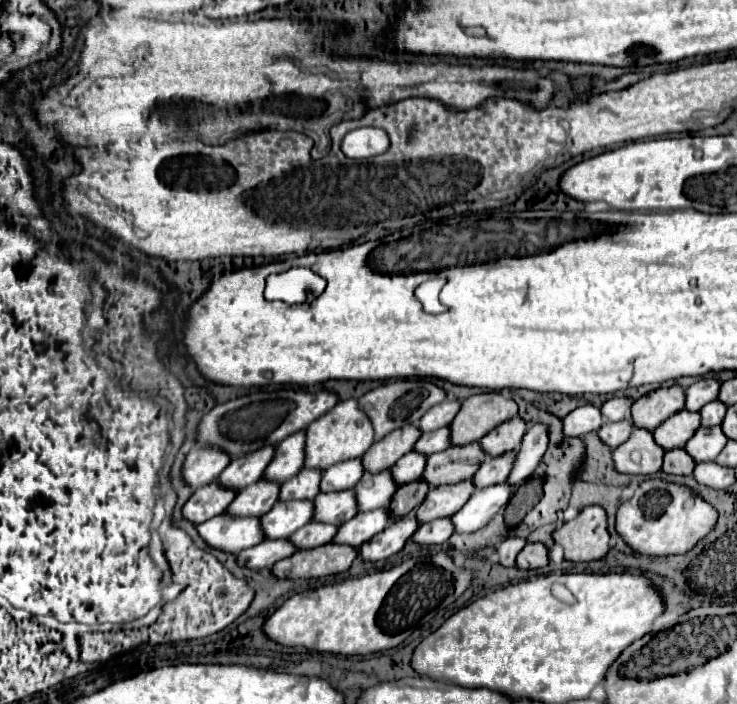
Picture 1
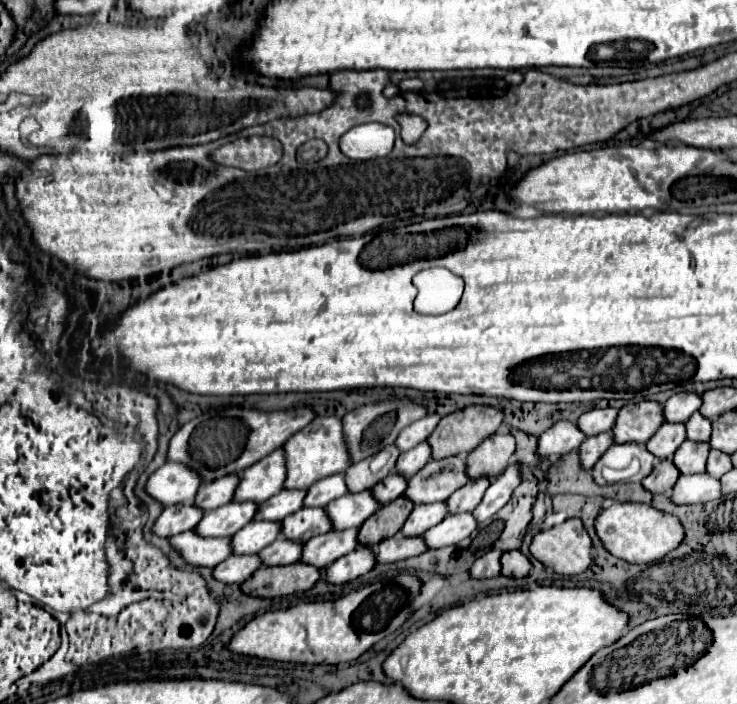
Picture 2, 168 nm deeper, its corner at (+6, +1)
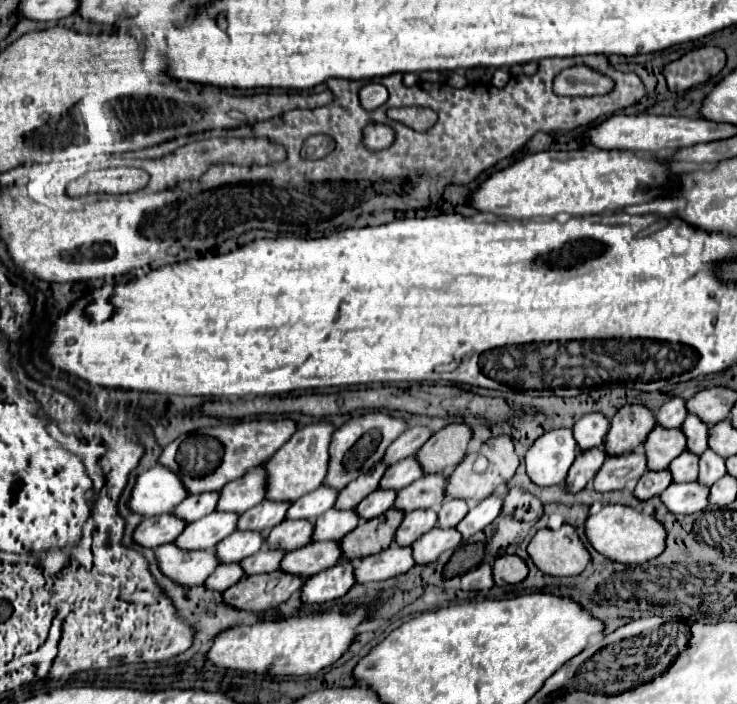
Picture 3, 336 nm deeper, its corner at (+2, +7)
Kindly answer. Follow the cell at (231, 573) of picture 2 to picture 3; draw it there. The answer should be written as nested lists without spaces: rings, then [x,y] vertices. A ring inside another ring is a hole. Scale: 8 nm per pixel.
[[[236,563],[236,565],[218,565],[216,571],[212,573],[212,577],[208,577],[204,581],[204,585],[212,591],[224,591],[228,587],[232,587],[234,583],[238,583],[240,579],[244,577],[244,571],[242,567]]]

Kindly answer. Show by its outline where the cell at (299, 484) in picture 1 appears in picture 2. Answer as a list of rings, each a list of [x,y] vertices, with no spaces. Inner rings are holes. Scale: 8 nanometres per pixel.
[[[282,489],[274,497],[260,503],[256,511],[256,519],[284,519],[296,513],[304,505],[306,489]]]

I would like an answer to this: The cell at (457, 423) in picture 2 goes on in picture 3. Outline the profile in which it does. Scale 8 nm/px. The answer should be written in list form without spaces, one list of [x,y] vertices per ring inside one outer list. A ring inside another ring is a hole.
[[[446,425],[434,433],[416,453],[416,459],[424,473],[442,473],[456,467],[464,455],[470,441],[468,425]]]

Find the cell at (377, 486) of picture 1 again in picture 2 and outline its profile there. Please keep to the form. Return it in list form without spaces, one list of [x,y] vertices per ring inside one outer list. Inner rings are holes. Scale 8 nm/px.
[[[360,491],[360,493],[346,493],[340,499],[334,499],[326,505],[328,513],[332,515],[332,523],[336,523],[334,529],[342,531],[348,527],[360,527],[376,509],[380,507],[378,499],[374,499],[372,491]]]

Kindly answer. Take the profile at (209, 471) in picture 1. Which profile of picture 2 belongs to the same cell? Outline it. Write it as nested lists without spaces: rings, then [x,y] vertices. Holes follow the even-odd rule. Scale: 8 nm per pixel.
[[[164,463],[156,473],[150,475],[146,483],[148,495],[158,499],[162,505],[176,503],[194,503],[196,491],[202,485],[198,471],[190,469],[184,463]]]

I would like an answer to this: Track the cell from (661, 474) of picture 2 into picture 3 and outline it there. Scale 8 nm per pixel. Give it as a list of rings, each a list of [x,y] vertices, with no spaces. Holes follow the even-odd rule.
[[[646,471],[634,487],[634,497],[640,501],[652,499],[652,497],[660,495],[672,483],[670,479],[672,479],[672,475],[668,471]]]

